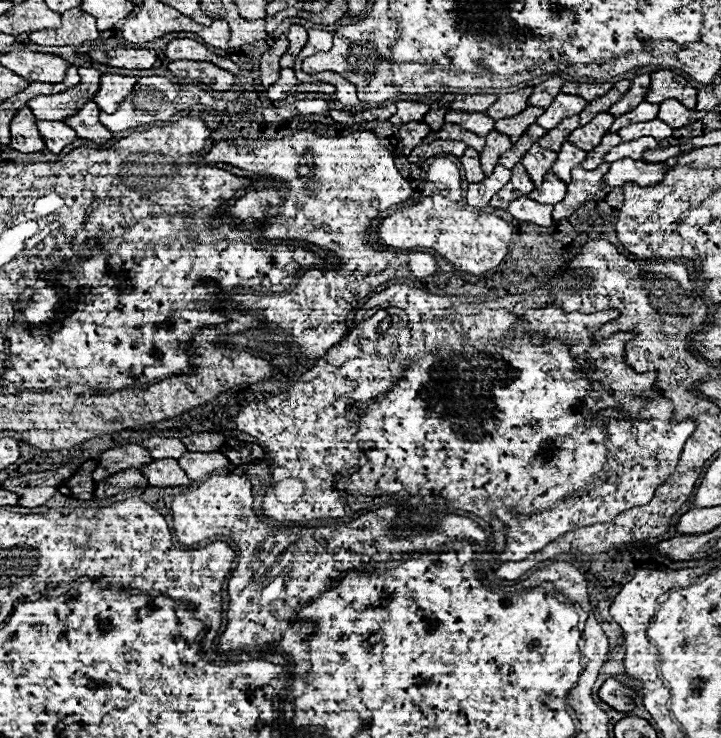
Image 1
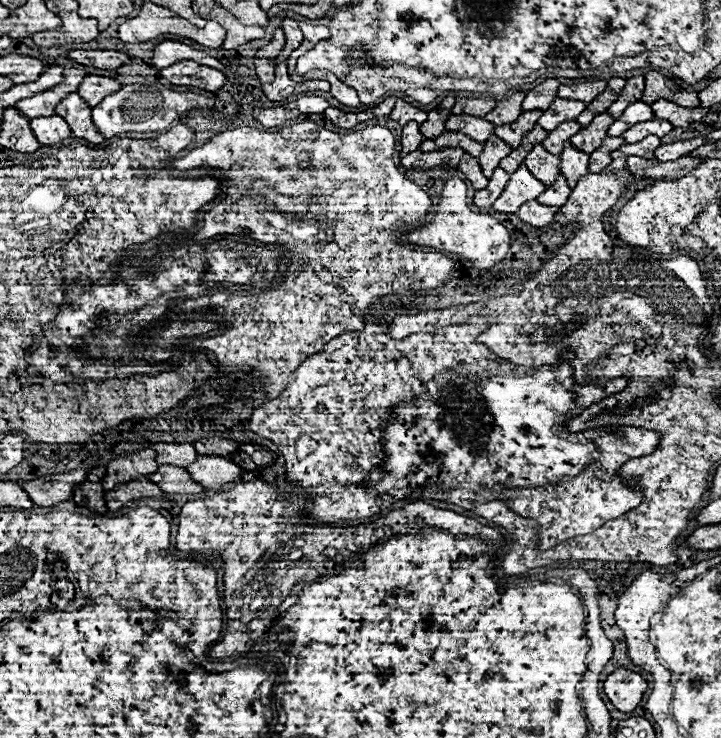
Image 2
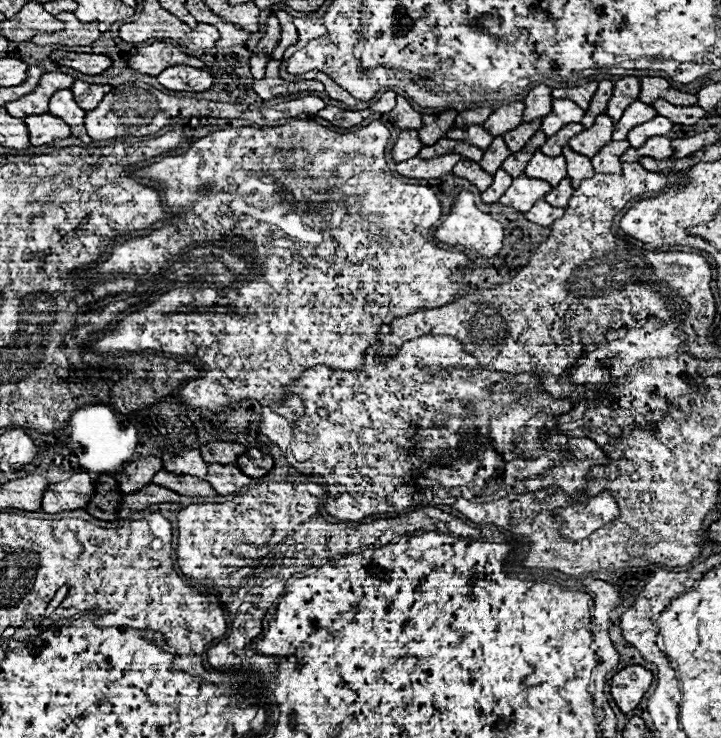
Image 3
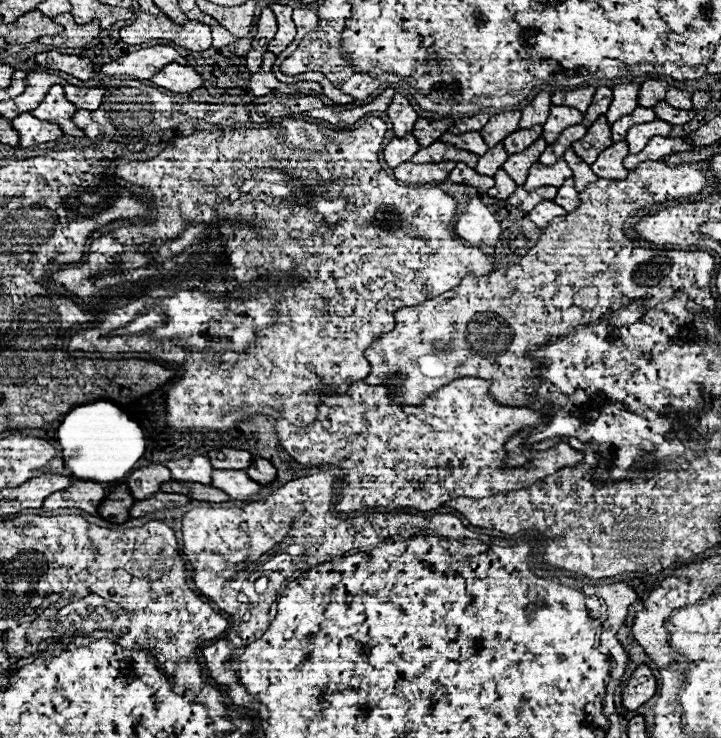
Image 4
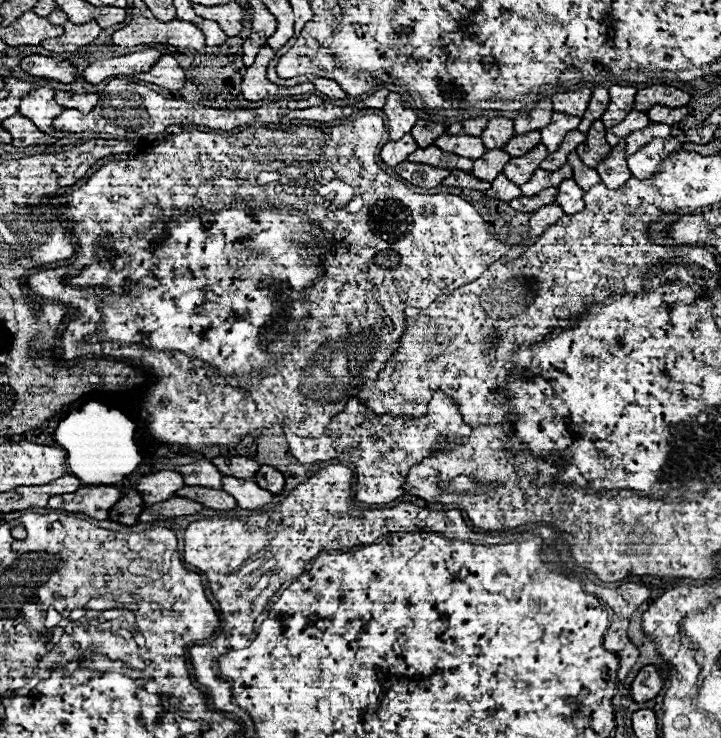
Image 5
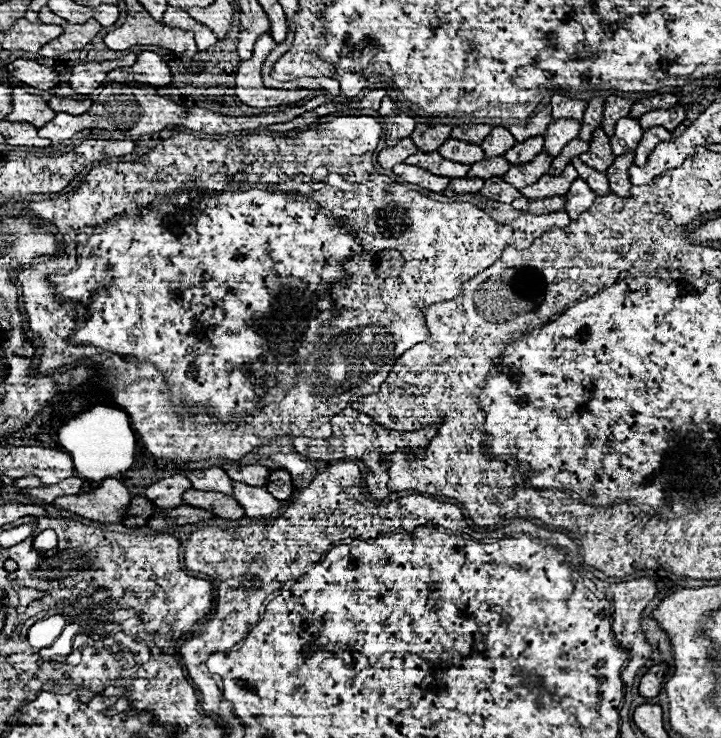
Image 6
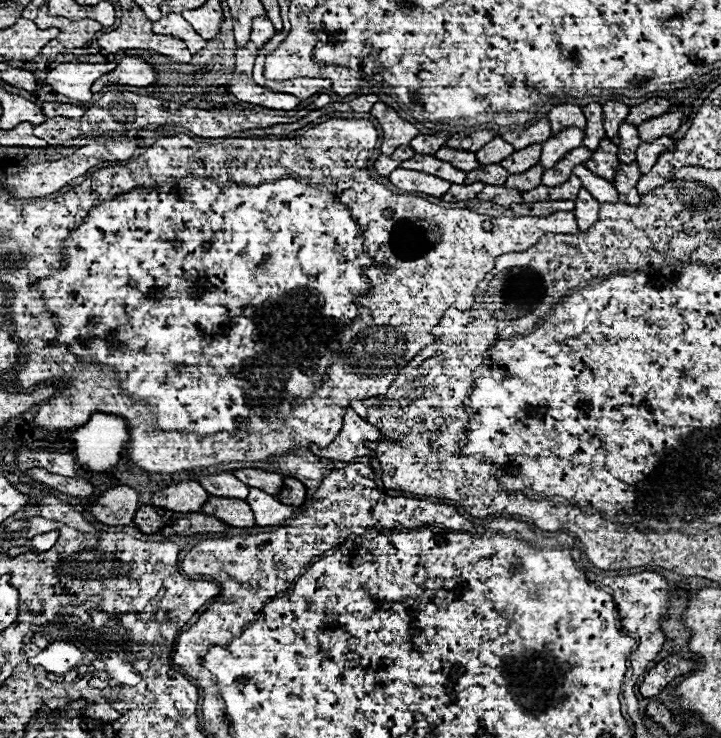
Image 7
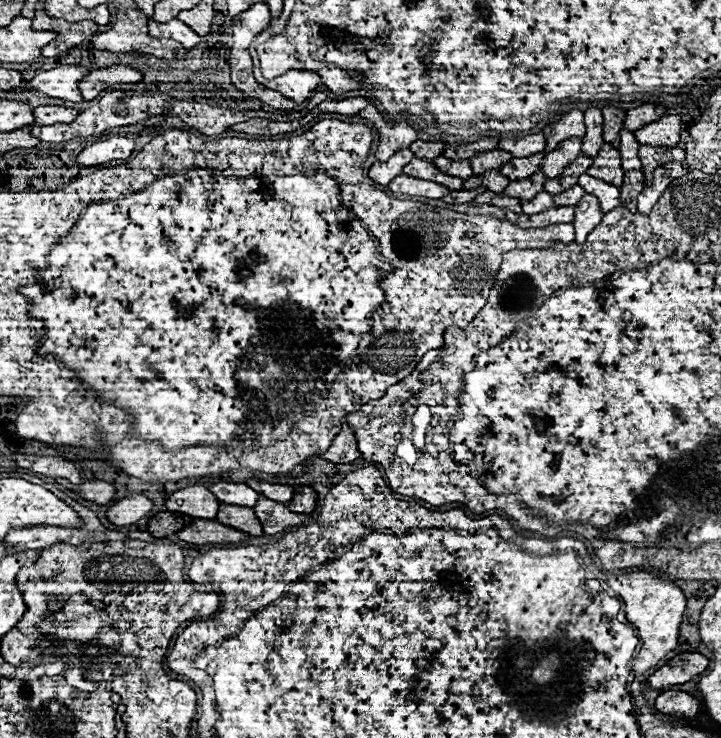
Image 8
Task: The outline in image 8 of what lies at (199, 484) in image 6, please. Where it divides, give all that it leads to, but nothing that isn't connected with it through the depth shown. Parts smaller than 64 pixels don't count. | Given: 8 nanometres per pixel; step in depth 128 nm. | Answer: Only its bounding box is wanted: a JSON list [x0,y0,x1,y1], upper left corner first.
[210,482,260,508]

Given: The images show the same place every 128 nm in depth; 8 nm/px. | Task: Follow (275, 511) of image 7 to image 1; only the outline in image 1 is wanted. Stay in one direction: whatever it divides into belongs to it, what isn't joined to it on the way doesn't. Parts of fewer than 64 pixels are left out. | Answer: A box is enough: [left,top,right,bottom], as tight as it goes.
[180,452,228,480]

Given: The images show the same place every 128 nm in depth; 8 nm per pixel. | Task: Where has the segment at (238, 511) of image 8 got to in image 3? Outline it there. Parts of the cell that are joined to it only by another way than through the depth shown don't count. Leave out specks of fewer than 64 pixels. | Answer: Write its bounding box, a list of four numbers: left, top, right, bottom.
[152,470,216,496]

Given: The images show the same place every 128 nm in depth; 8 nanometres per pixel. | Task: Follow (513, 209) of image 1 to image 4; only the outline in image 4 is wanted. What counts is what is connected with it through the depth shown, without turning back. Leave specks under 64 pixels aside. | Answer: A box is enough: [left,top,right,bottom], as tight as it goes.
[528,200,566,228]

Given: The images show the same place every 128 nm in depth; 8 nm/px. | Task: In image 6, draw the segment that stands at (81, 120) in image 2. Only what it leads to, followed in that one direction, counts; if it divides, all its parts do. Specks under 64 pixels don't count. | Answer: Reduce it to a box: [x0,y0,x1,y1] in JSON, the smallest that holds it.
[6,88,56,128]

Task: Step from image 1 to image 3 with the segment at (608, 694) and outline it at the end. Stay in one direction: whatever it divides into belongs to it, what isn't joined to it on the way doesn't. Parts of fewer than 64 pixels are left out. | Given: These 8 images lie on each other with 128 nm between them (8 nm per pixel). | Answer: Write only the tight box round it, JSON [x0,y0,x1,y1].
[610,666,652,712]

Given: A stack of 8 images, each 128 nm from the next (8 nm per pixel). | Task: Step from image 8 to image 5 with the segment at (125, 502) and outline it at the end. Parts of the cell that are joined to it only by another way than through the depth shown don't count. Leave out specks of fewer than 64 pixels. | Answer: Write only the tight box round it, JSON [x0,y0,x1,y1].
[48,486,122,520]

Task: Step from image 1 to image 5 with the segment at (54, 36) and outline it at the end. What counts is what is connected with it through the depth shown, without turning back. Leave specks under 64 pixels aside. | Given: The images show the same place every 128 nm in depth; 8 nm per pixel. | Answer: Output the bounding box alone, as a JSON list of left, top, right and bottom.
[42,12,102,54]

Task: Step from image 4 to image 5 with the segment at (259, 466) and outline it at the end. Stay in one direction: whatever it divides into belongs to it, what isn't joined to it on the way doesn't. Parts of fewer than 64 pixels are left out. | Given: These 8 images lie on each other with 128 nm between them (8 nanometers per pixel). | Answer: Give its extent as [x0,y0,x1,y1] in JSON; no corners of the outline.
[254,464,284,494]

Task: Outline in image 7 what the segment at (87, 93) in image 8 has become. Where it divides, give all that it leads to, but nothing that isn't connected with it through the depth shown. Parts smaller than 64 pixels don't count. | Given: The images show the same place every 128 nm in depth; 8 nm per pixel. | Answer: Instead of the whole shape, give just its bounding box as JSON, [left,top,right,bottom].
[92,56,158,92]

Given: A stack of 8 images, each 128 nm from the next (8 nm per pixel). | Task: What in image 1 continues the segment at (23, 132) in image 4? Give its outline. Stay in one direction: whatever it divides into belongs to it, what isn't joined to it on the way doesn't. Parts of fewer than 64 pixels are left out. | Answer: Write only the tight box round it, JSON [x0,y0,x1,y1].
[38,120,78,154]

